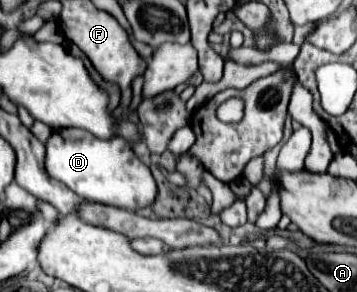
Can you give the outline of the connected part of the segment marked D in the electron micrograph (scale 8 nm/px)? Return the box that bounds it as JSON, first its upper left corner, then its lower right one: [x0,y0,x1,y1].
[46,129,158,211]

